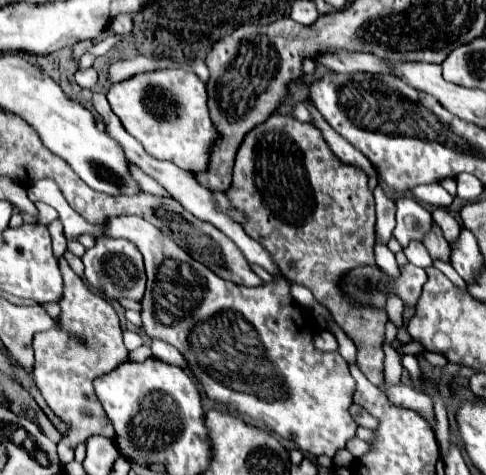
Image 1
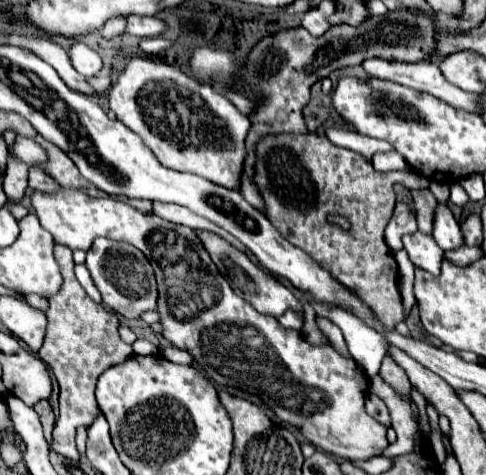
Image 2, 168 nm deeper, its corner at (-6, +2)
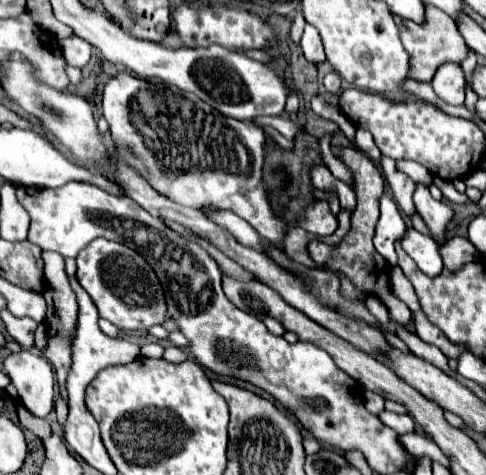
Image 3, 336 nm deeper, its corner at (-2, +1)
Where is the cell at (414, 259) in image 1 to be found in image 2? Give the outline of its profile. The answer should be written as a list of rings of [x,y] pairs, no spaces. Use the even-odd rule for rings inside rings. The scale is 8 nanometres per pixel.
[[[416,231],[412,235],[404,235],[402,243],[404,243],[404,249],[406,249],[410,261],[416,267],[420,267],[432,275],[440,275],[444,251],[438,247],[438,243],[434,241],[432,235],[422,235],[420,231]]]

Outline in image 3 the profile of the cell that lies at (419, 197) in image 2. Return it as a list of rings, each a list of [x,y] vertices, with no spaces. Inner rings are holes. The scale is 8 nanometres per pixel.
[[[384,156],[380,164],[382,164],[382,170],[384,170],[384,174],[386,174],[386,180],[388,180],[388,184],[390,184],[392,192],[394,192],[394,198],[396,198],[400,210],[402,210],[406,216],[412,218],[412,216],[416,214],[416,208],[414,208],[414,202],[412,202],[412,194],[414,194],[414,190],[416,190],[416,184],[412,182],[410,176],[406,176],[404,172],[400,172],[400,170],[396,168],[396,164],[394,164],[392,158],[386,158],[386,156]]]

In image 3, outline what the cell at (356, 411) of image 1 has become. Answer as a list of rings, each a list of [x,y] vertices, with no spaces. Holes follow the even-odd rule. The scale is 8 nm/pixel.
[[[366,392],[366,394],[364,394],[364,404],[366,404],[366,410],[372,412],[372,414],[376,414],[376,416],[384,410],[384,400],[382,400],[382,396],[378,396],[378,394],[374,394],[374,392]]]

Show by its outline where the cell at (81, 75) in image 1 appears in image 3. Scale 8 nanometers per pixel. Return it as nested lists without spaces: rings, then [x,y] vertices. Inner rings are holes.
[[[68,36],[60,42],[60,48],[62,48],[62,54],[66,58],[66,62],[70,66],[76,66],[76,68],[84,68],[88,62],[90,62],[90,56],[92,56],[92,46],[78,38],[78,36]]]

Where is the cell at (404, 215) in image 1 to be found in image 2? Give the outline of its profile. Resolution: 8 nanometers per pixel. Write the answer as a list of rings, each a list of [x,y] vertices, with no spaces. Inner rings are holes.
[[[396,203],[396,209],[392,213],[392,219],[386,227],[386,243],[392,251],[400,251],[400,237],[406,235],[406,233],[414,233],[418,227],[416,227],[416,217],[412,213],[412,209],[404,203]]]

